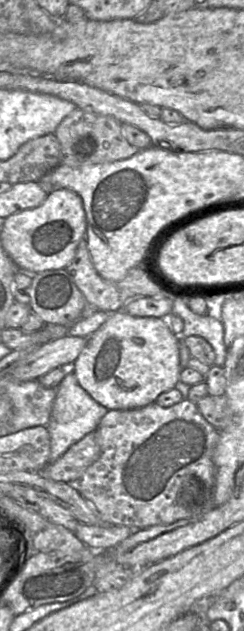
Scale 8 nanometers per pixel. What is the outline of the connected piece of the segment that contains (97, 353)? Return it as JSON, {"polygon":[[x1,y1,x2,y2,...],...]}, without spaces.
{"polygon":[[119,310,110,314,108,320,88,339,84,349,72,364,81,387,108,410,142,408,155,403,158,396,174,389,180,380,179,337,172,332,166,319,135,317]]}

